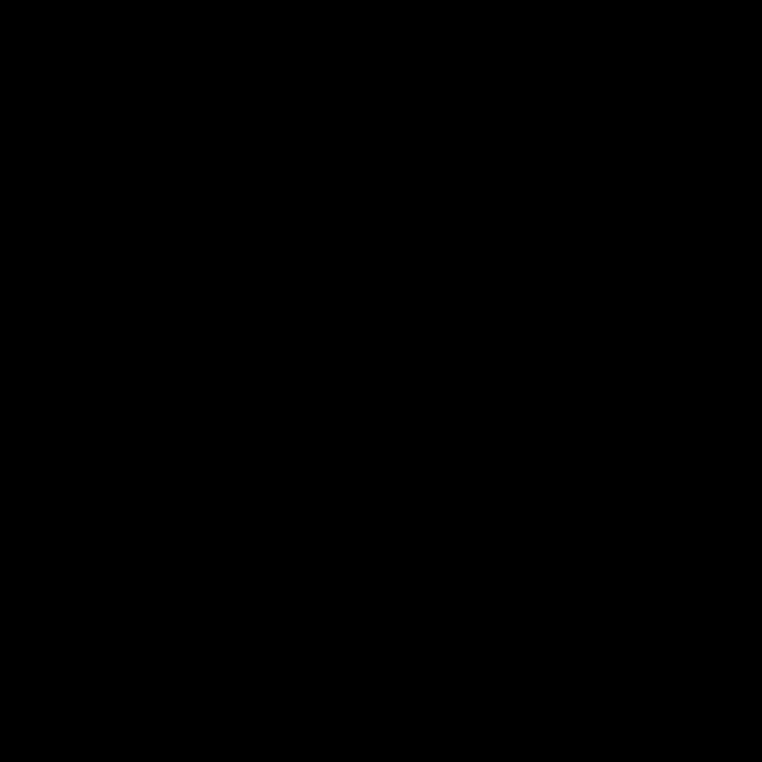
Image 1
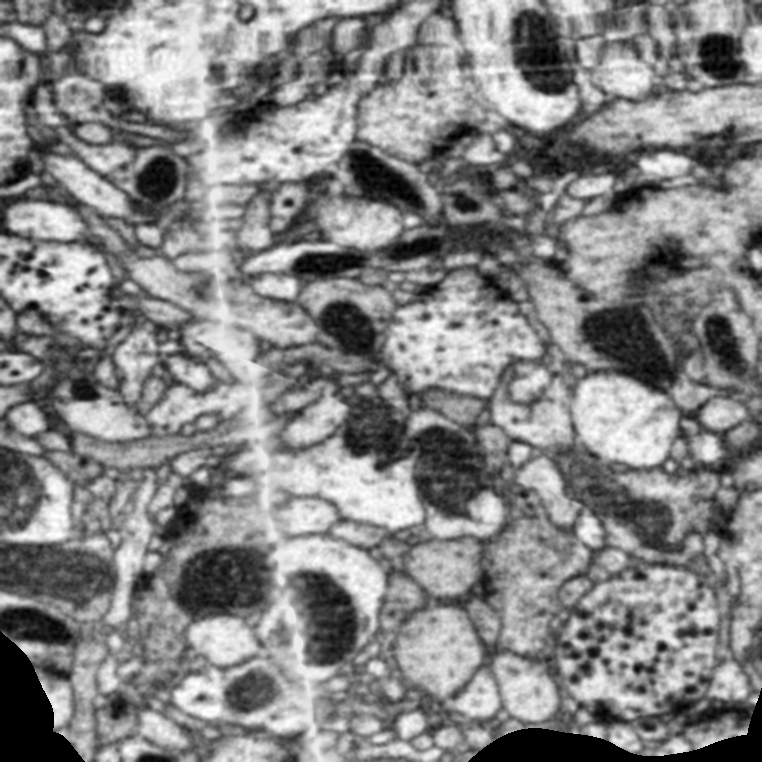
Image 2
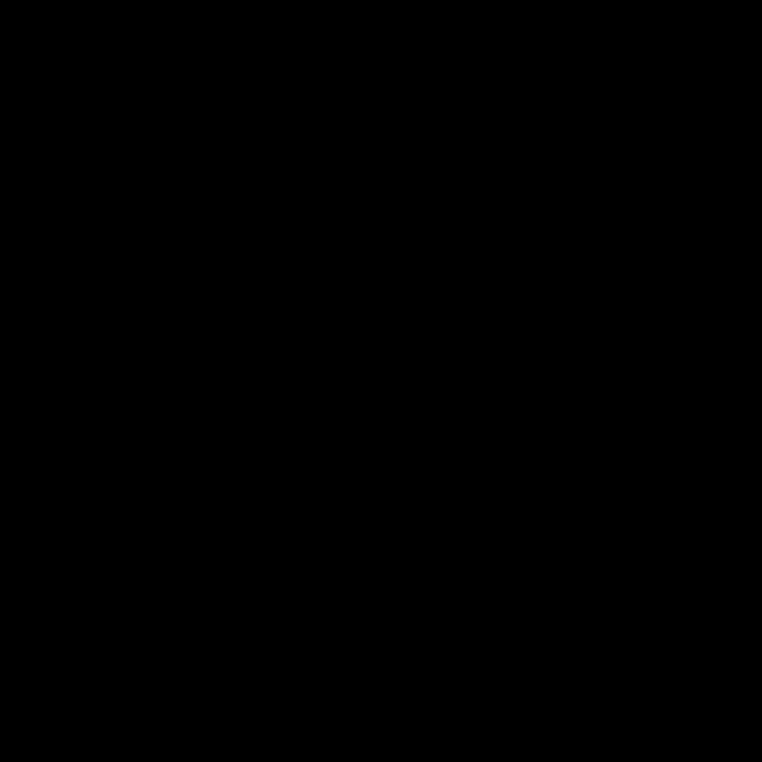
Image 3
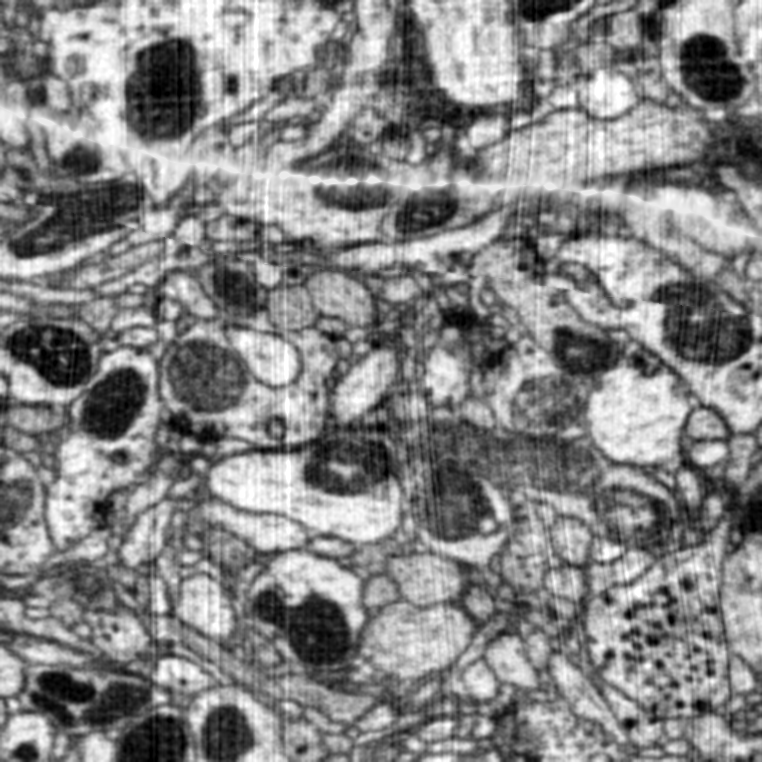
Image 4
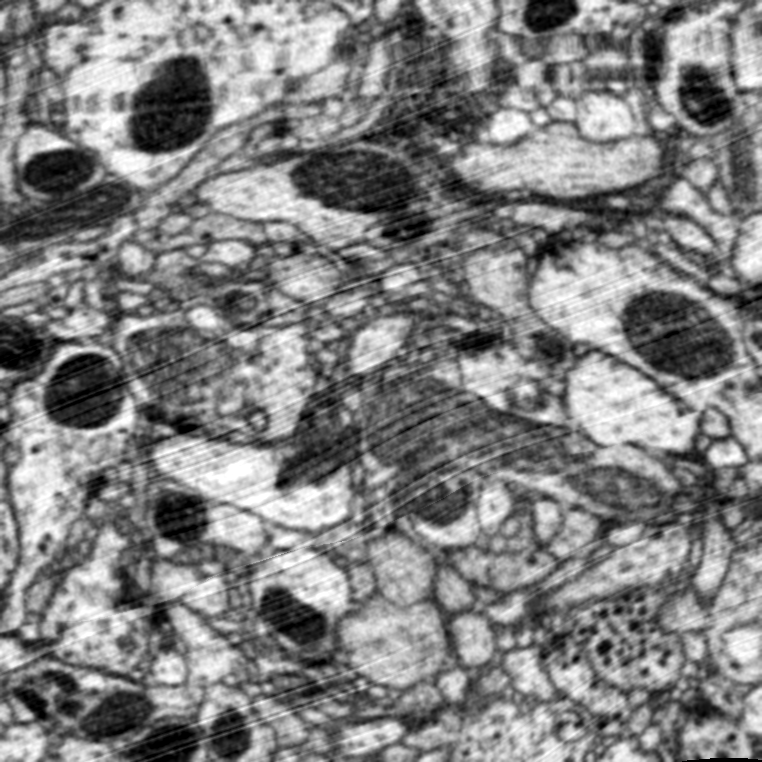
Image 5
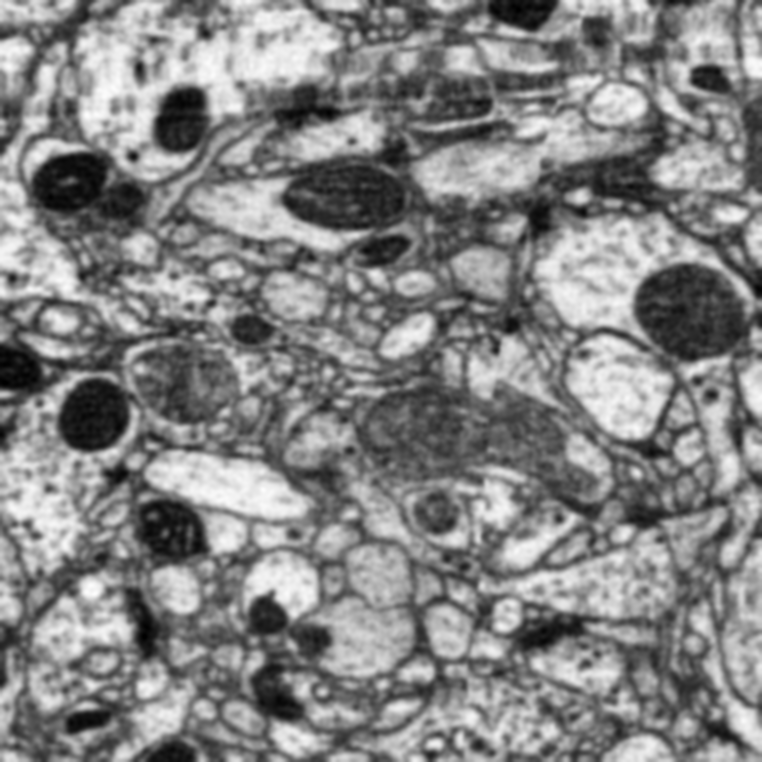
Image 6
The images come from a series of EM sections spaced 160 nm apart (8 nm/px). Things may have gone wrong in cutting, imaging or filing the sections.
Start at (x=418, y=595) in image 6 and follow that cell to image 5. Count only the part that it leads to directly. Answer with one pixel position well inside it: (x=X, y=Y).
(x=451, y=591)

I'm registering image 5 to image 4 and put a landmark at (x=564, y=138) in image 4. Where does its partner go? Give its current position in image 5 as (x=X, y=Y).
(x=570, y=152)

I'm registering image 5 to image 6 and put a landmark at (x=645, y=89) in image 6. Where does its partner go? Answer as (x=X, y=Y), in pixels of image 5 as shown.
(x=624, y=110)

